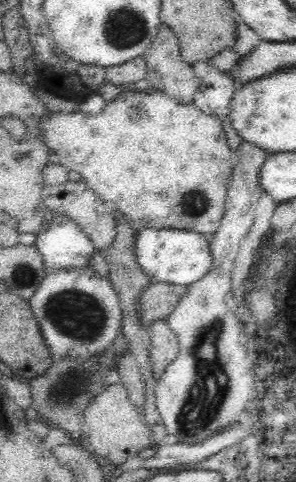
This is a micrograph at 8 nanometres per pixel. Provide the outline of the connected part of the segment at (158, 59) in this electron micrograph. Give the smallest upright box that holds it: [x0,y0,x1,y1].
[142,24,200,102]

